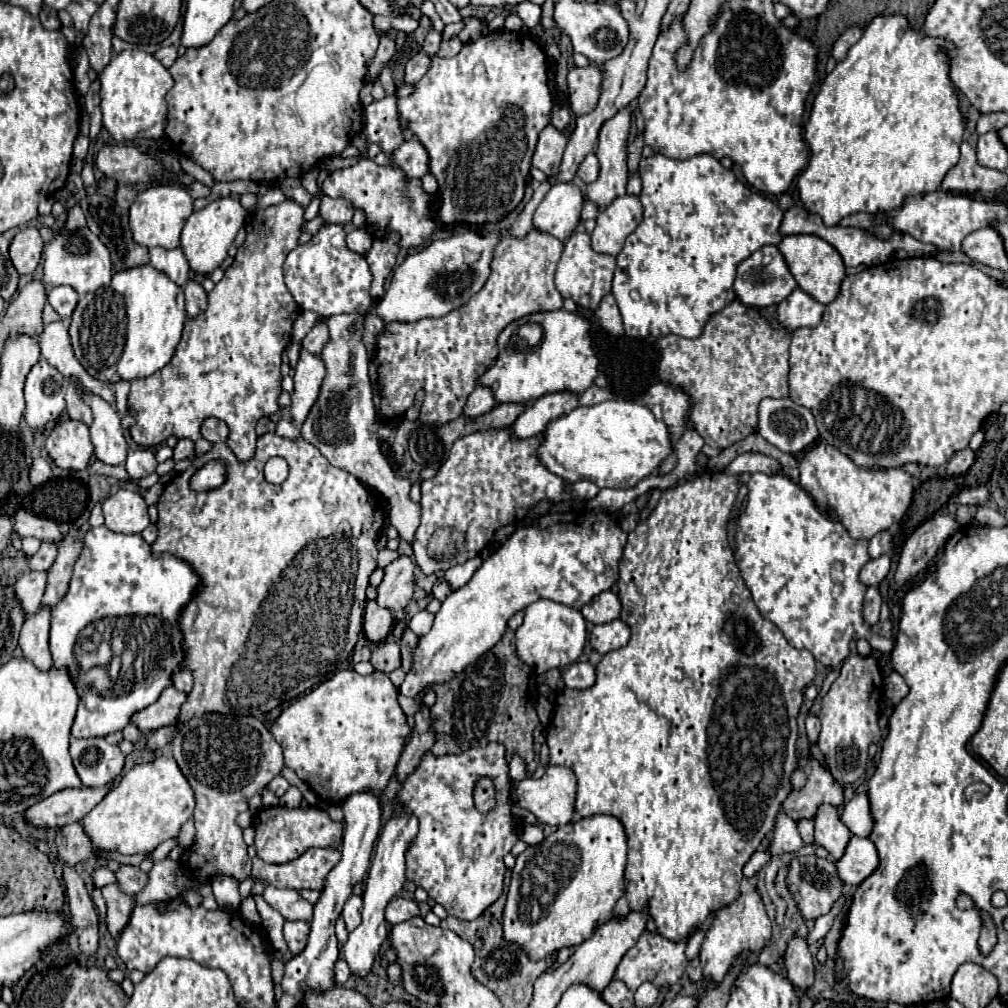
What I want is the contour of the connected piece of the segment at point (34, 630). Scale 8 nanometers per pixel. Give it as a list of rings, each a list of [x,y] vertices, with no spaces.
[[[41,608],[37,614],[27,616],[19,638],[23,656],[31,660],[39,670],[49,670],[53,666],[49,652],[49,614],[49,608]]]

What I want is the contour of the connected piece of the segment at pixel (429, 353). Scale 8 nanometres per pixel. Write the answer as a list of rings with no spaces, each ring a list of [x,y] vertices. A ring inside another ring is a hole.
[[[531,230],[525,238],[505,236],[495,250],[489,280],[465,306],[443,318],[387,322],[385,330],[377,336],[377,350],[369,362],[377,416],[391,420],[404,415],[415,400],[417,390],[423,388],[425,402],[419,414],[421,422],[447,424],[459,418],[477,378],[497,358],[497,336],[501,330],[527,314],[563,308],[563,298],[553,284],[561,252],[563,242],[545,232]]]

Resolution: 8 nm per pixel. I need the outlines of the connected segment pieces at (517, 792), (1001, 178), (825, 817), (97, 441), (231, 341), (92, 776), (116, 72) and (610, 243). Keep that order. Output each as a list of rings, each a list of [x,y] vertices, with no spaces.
[[[549,766],[547,772],[543,774],[543,778],[539,778],[539,780],[525,778],[525,780],[517,782],[513,786],[513,798],[521,808],[533,812],[537,816],[537,820],[541,820],[543,824],[563,826],[573,816],[575,790],[577,790],[577,780],[575,780],[575,774],[573,774],[571,768],[567,768],[567,766]]]
[[[963,142],[961,160],[947,172],[941,188],[947,192],[997,192],[1007,184],[1007,176],[999,170],[985,168],[977,162],[975,150]]]
[[[819,804],[813,822],[815,822],[815,844],[827,848],[827,852],[835,860],[841,858],[851,838],[851,832],[839,818],[839,808],[831,804]]]
[[[77,382],[77,390],[93,410],[91,442],[95,446],[95,456],[105,464],[123,464],[127,458],[127,442],[121,428],[121,416],[101,396],[85,390],[81,382]]]
[[[285,200],[277,206],[269,206],[259,210],[245,224],[247,238],[239,246],[235,262],[225,270],[225,276],[215,288],[209,292],[209,306],[197,318],[187,320],[183,338],[177,346],[171,362],[147,376],[131,382],[129,392],[129,408],[135,408],[137,422],[131,426],[131,436],[141,446],[155,446],[167,440],[169,436],[177,438],[193,438],[197,446],[197,454],[205,454],[211,450],[211,442],[205,440],[199,432],[201,422],[209,416],[223,420],[229,426],[227,446],[237,454],[237,458],[245,460],[253,456],[257,434],[255,424],[263,416],[271,416],[279,410],[277,398],[281,394],[281,354],[291,342],[291,326],[301,314],[301,308],[293,302],[285,282],[283,282],[283,260],[293,246],[297,246],[301,236],[303,208],[293,200]]]
[[[73,738],[71,758],[81,782],[91,788],[111,784],[125,764],[123,752],[105,738]]]
[[[123,50],[111,58],[101,72],[101,112],[103,128],[115,142],[131,142],[135,138],[161,138],[167,118],[165,94],[171,90],[173,78],[161,62],[141,50]]]
[[[637,196],[615,198],[599,216],[597,226],[591,232],[591,246],[599,254],[617,256],[625,238],[639,226],[643,218],[643,206]]]

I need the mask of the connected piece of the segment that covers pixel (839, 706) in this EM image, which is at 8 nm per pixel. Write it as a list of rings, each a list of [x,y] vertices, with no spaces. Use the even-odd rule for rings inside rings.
[[[851,654],[837,676],[837,680],[831,684],[827,694],[821,700],[821,732],[817,746],[821,748],[827,768],[831,770],[833,778],[839,784],[853,784],[857,782],[867,768],[867,758],[869,758],[869,746],[877,744],[881,740],[881,730],[877,726],[877,712],[879,712],[879,696],[877,686],[881,684],[879,678],[879,668],[877,662],[869,658],[861,658],[859,654]]]

